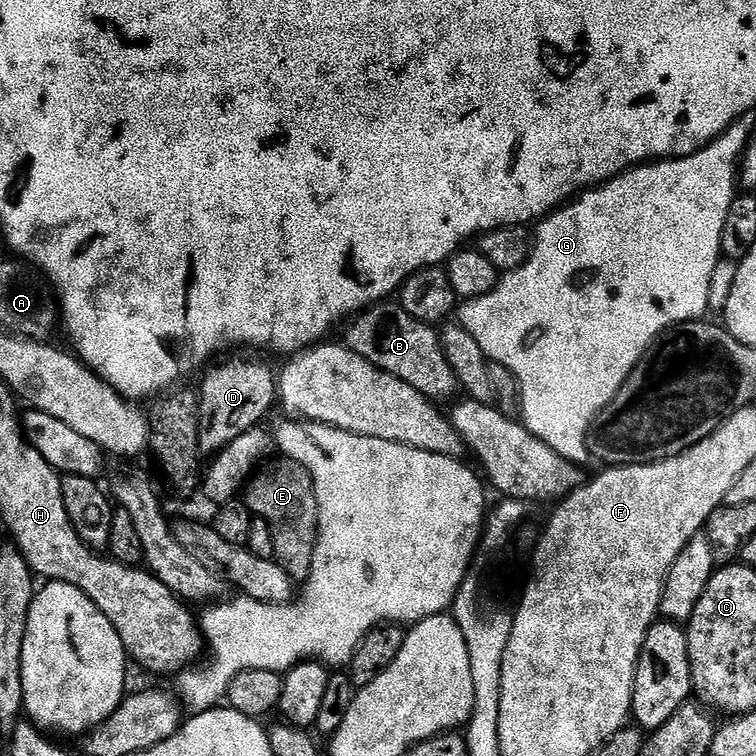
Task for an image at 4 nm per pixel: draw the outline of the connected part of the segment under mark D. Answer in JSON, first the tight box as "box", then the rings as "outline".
{"box":[198,354,278,458],"outline":[[[232,354],[213,363],[203,373],[204,385],[198,388],[200,409],[198,410],[198,442],[201,453],[212,458],[224,451],[242,434],[261,423],[260,419],[278,404],[278,376],[264,360],[255,360],[255,355]]]}

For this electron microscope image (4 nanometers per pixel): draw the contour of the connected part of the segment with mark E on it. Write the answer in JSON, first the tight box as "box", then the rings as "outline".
{"box":[242,458,318,582],"outline":[[[272,458],[249,479],[242,492],[243,503],[248,505],[253,517],[266,526],[274,537],[274,559],[290,574],[294,582],[307,581],[314,566],[318,526],[318,498],[312,476],[297,460]]]}

